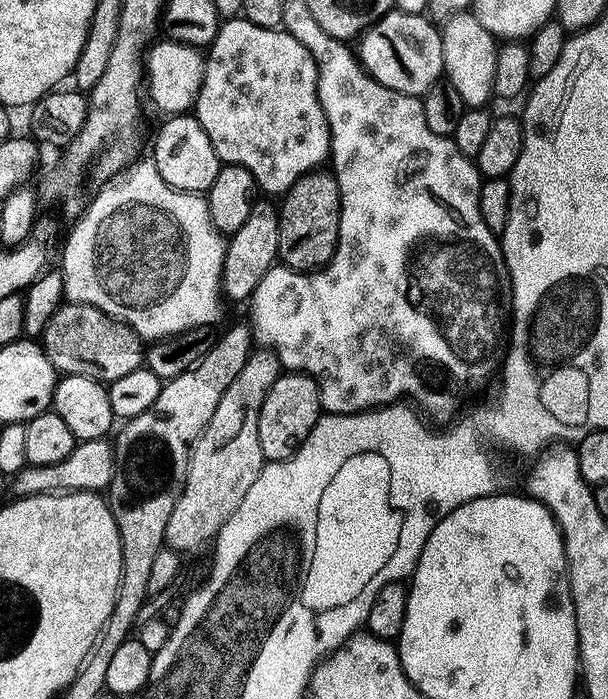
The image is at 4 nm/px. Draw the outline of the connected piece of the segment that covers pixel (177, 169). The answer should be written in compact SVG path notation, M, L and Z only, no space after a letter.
M172 114L165 120L168 121L157 130L150 152L158 174L180 192L207 193L214 178L218 178L222 165L218 154L214 154L214 146L210 146L210 138L206 138L206 130L202 130L192 114Z

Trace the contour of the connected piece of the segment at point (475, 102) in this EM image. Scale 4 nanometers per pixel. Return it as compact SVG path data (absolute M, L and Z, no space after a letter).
M472 10L467 12L459 12L453 16L449 16L447 20L443 21L442 27L440 28L440 37L442 38L442 58L444 59L444 76L446 77L447 83L454 86L454 90L458 90L458 95L462 98L462 102L469 108L482 108L485 107L489 102L488 99L493 99L494 93L492 87L494 86L494 62L496 61L496 50L498 47L498 40L495 36L486 30L482 26L482 22L478 20Z

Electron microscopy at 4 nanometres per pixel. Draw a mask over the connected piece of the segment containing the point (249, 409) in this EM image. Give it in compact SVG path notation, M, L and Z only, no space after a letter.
M269 348L253 350L234 382L226 386L214 418L210 418L196 443L191 445L184 489L178 502L174 502L164 535L165 545L176 553L192 552L215 538L230 514L238 510L242 498L246 498L246 490L254 486L254 478L258 478L266 463L258 442L258 414L262 402L266 402L266 394L270 394L270 386L274 386L281 374L278 358Z

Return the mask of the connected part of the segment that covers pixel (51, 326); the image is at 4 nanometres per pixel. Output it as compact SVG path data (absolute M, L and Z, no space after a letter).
M61 303L44 326L42 347L57 373L90 378L102 385L138 370L146 360L146 344L129 324L89 304Z

